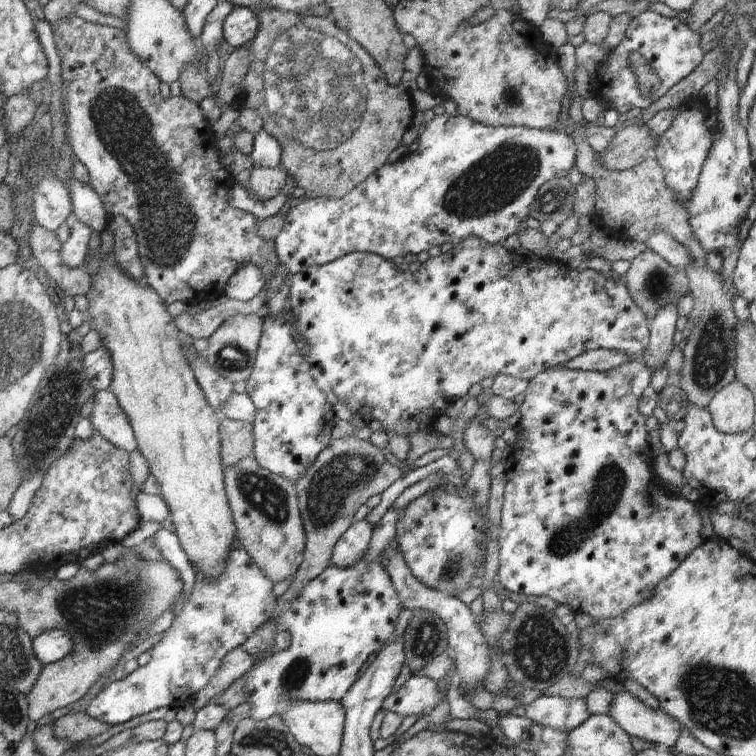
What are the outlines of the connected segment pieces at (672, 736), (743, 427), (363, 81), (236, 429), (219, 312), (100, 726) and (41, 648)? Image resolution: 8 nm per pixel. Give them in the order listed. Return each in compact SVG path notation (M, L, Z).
M628 691L613 696L609 714L629 736L660 744L662 749L674 747L683 726L662 709L652 709Z
M738 380L722 387L712 398L706 410L713 418L714 426L723 433L741 433L752 428L755 423L755 400L747 386Z
M259 9L256 11L256 14L259 18L259 29L257 36L249 44L253 59L250 63L249 71L244 77L241 93L235 102L241 108L248 107L249 109L256 110L263 118L263 129L266 133L271 134L280 145L281 165L286 168L287 176L292 176L298 182L298 188L304 188L306 191L304 196L306 198L342 198L358 183L364 182L374 170L378 170L378 168L386 163L392 151L402 144L402 135L407 129L412 127L412 119L415 113L411 103L410 89L407 87L407 84L402 82L397 85L389 85L382 69L376 64L372 56L368 54L368 51L355 40L352 40L330 16L300 15L297 12L278 9Z
M220 418L221 461L223 466L234 466L242 459L253 456L253 426L248 421Z
M264 290L256 298L249 301L222 298L207 310L195 314L186 311L175 317L174 322L179 330L188 334L193 340L209 339L229 316L256 314L264 306L266 295L267 293Z
M84 710L68 713L53 722L53 731L57 739L66 739L80 743L88 737L95 737L108 730L109 724L93 719Z
M52 629L33 638L32 646L36 658L43 665L47 665L68 656L73 649L73 642L68 633L63 630Z

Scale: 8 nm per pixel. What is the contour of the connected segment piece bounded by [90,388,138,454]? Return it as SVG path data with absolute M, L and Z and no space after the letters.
M110 390L96 391L92 398L91 423L110 444L128 454L138 449L138 443L128 417L119 405L116 395Z

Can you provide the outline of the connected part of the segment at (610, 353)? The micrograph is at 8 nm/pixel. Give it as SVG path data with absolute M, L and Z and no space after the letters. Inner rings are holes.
M594 349L586 351L575 359L564 363L560 367L568 367L581 371L609 371L628 363L631 358L622 351L610 349Z

